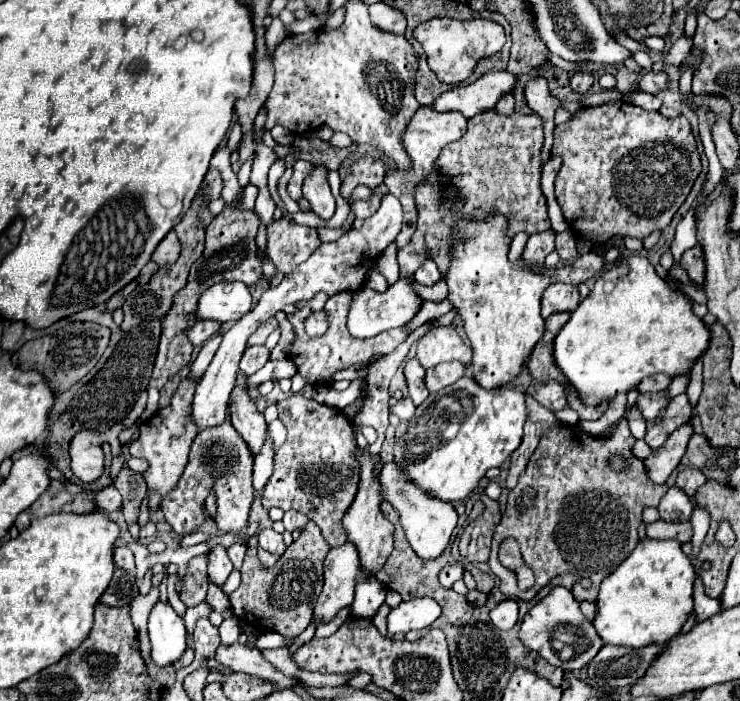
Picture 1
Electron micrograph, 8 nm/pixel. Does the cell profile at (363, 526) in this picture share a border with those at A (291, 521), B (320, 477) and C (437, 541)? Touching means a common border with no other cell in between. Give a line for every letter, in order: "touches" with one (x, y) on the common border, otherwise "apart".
A: apart
B: touches (354, 494)
C: touches (382, 487)

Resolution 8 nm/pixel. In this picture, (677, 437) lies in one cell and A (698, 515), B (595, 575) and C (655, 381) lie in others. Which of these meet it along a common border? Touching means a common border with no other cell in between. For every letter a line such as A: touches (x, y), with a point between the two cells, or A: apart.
A: apart
B: touches (648, 476)
C: apart

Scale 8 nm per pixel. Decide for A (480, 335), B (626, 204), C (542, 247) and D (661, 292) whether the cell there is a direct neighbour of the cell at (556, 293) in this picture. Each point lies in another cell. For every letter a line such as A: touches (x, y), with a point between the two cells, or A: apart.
A: touches (540, 300)
B: apart
C: apart
D: touches (576, 306)

